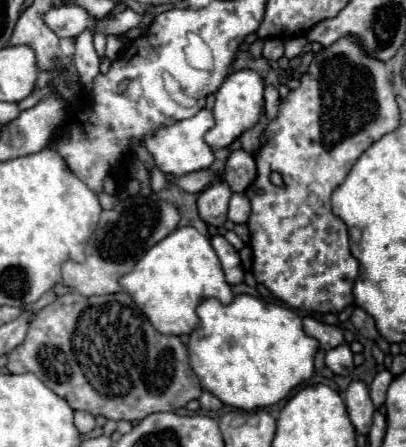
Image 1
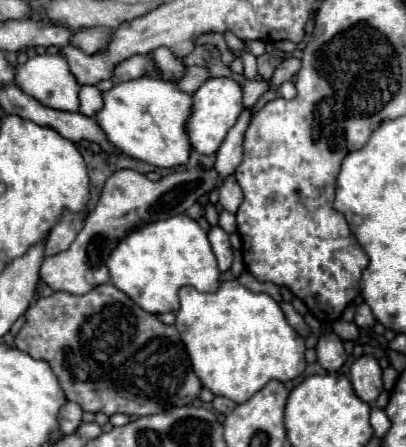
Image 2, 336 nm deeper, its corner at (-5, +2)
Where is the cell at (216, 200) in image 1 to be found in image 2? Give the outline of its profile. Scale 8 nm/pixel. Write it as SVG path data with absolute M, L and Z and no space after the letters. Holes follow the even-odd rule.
M244 108L244 112L238 116L238 122L230 128L228 136L224 138L224 142L220 144L220 148L216 152L214 168L222 180L228 178L230 174L234 174L238 164L242 162L242 142L244 142L244 132L250 124L250 118L252 118L252 110Z

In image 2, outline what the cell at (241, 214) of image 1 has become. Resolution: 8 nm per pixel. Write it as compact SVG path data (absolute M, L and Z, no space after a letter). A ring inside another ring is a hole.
M234 176L226 178L226 180L220 184L220 188L218 188L218 196L220 196L220 204L222 204L222 208L228 210L228 212L232 212L232 214L236 214L238 206L240 206L242 200L244 200L242 188L238 186L238 182L236 182Z

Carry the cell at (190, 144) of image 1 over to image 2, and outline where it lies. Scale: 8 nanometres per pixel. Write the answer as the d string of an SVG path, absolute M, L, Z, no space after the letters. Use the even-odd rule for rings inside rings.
M142 76L138 80L114 84L110 90L102 92L102 98L104 106L96 112L94 120L102 126L110 144L122 154L158 168L174 168L188 162L190 144L184 126L192 110L190 94L162 78Z

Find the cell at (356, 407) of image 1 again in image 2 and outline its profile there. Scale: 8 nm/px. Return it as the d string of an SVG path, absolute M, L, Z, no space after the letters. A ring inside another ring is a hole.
M360 356L350 366L350 380L356 394L364 402L374 404L374 400L382 392L382 368L378 366L378 360L374 356Z

